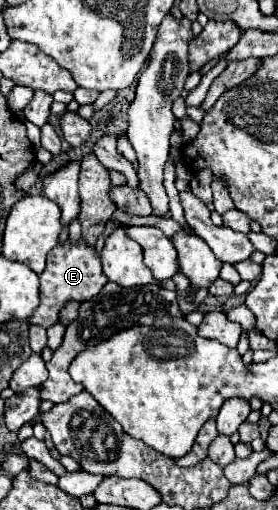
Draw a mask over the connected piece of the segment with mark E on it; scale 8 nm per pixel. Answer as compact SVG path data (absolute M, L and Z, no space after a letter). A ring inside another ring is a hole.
M66 241L64 245L56 245L50 253L48 253L48 263L44 273L40 275L40 307L34 311L34 317L30 319L30 323L38 323L42 327L52 327L58 323L58 311L64 307L64 303L70 297L94 297L104 285L106 285L106 275L102 273L102 265L100 265L100 257L94 253L94 249L90 249L90 255L86 253L90 247L86 247L84 241L80 241L78 245L72 245L70 241Z

